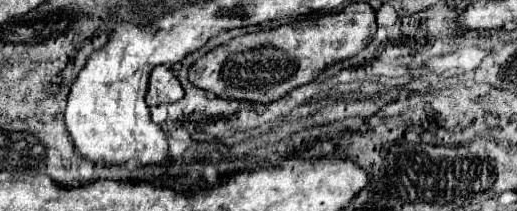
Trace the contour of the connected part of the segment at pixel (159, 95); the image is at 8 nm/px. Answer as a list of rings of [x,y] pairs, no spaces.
[[[166,65],[154,67],[150,73],[150,83],[148,83],[148,93],[146,93],[146,105],[162,105],[162,103],[174,103],[182,99],[184,89],[178,83],[174,71]]]

